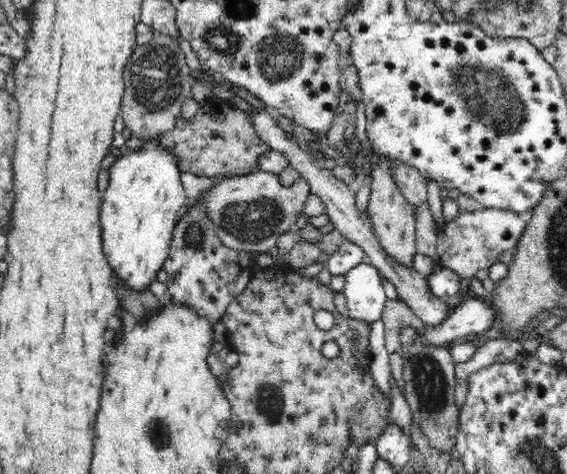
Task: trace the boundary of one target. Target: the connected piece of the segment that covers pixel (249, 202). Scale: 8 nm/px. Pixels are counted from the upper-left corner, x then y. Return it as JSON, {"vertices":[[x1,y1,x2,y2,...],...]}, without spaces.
{"vertices":[[258,171,225,177,221,183,207,190,201,205,215,225,215,233,223,245,256,255,277,246,277,238,282,239,291,224,297,222,310,195,309,184,305,182,295,181,292,186,283,186,278,174]]}

